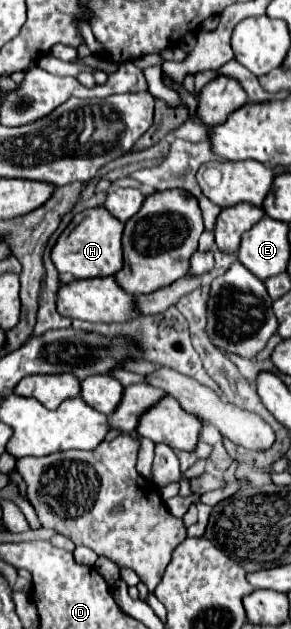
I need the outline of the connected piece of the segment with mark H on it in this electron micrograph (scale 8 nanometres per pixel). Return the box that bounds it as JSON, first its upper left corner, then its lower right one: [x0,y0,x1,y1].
[52,206,124,280]

